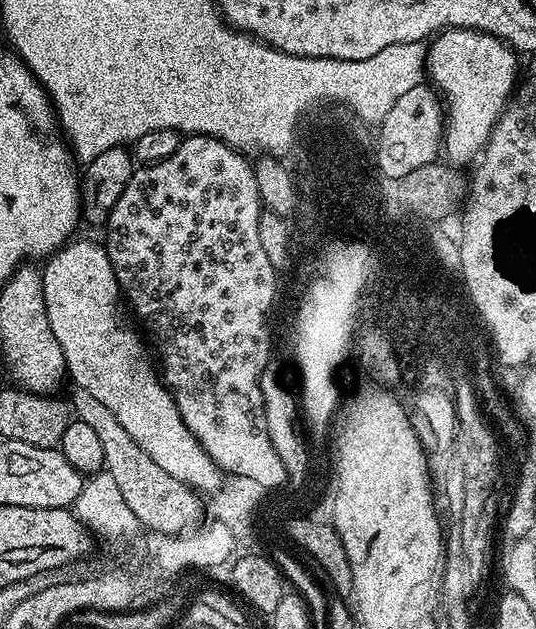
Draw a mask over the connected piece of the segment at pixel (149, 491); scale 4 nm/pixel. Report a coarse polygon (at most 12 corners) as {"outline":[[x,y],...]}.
{"outline":[[72,386],[104,468],[140,528],[180,535],[204,518],[200,492],[165,473],[109,405]]}

